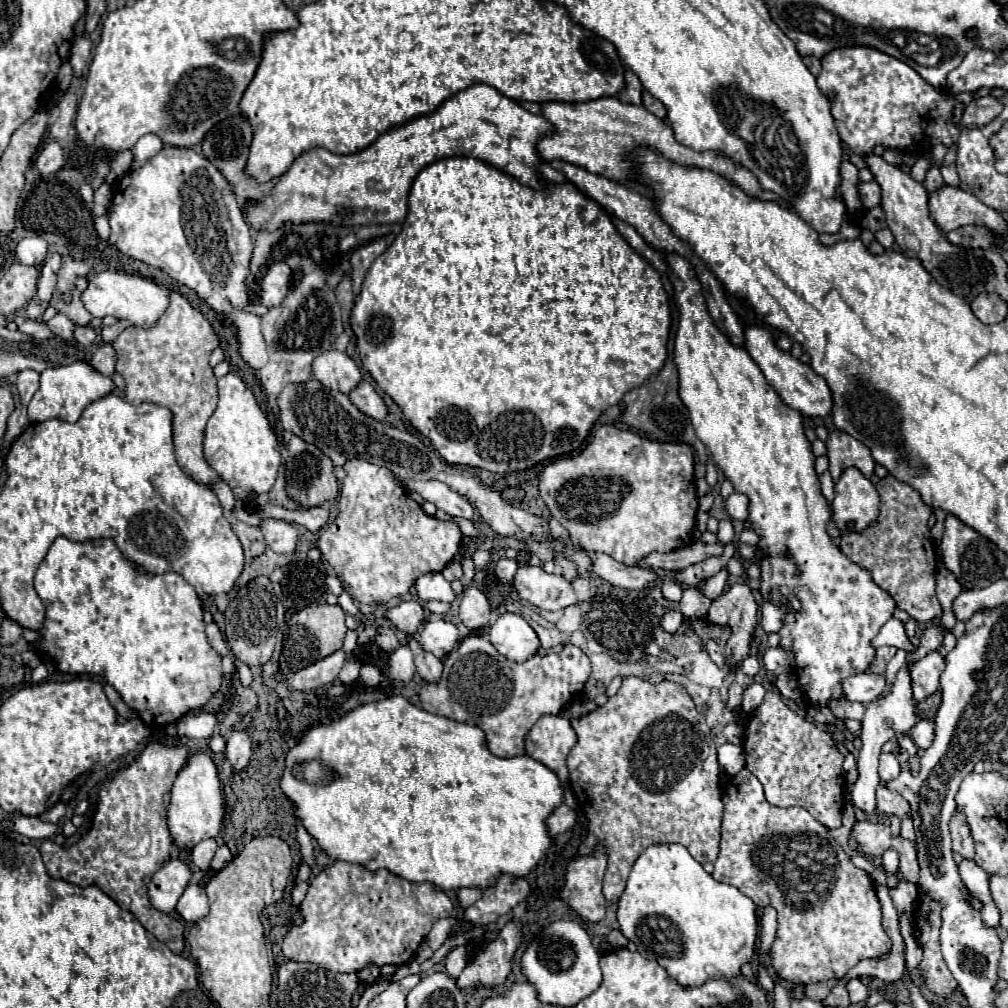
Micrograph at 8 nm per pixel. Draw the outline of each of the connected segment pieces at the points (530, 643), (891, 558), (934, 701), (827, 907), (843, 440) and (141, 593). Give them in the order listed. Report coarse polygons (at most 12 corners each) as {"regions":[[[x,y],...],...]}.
{"regions":[[[516,613],[492,623],[500,655],[528,661],[540,647],[534,629]],[[890,475],[852,563],[920,623],[942,615],[932,509]],[[940,691],[916,705],[922,719],[932,721]],[[724,784],[712,877],[778,911],[792,983],[890,951],[872,879],[806,809]],[[842,431],[828,437],[834,481],[848,467],[874,473],[870,449]],[[112,539],[52,543],[30,649],[144,723],[222,681],[202,603]]]}

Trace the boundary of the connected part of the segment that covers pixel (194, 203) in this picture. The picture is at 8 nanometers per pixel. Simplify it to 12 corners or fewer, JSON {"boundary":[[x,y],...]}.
{"boundary":[[164,147],[116,185],[110,243],[200,297],[250,303],[230,183]]}

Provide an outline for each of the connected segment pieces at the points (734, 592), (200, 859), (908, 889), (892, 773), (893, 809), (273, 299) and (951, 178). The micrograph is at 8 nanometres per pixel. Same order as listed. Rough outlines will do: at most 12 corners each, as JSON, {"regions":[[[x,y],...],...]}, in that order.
{"regions":[[[748,581],[730,587],[708,609],[728,623],[726,659],[738,665],[752,653],[758,605]],[[216,839],[202,841],[192,849],[192,863],[208,871]],[[900,881],[890,891],[896,911],[912,913],[918,899],[918,887]],[[894,753],[880,755],[882,779],[898,777],[900,763]],[[878,787],[878,809],[902,817],[910,813],[908,801],[888,787]],[[272,263],[260,281],[258,305],[278,307],[292,269]],[[940,163],[948,185],[960,183],[954,163]]]}

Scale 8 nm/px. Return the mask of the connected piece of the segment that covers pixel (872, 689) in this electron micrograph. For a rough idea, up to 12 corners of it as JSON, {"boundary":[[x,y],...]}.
{"boundary":[[884,675],[842,681],[844,699],[870,703],[886,689]]}

